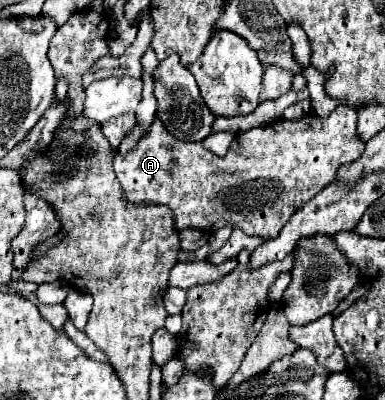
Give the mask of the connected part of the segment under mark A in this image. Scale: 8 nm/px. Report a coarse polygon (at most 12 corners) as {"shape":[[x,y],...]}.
{"shape":[[357,111],[239,133],[227,155],[155,117],[113,167],[179,231],[275,239],[363,155]]}

